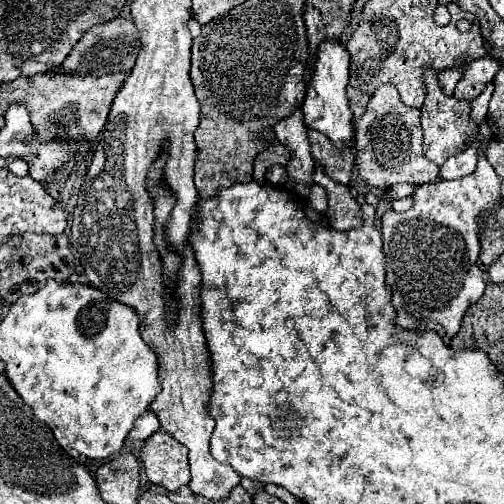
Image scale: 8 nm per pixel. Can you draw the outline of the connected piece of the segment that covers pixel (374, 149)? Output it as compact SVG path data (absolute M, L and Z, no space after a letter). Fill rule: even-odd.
M392 84L376 88L364 116L356 122L356 164L360 180L382 190L394 184L424 184L442 180L440 168L422 152L420 108L404 104Z

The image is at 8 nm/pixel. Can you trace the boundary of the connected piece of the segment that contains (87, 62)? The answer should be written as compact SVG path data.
M114 18L112 22L92 26L72 48L72 52L64 58L62 68L70 70L72 74L90 74L90 76L104 76L112 72L128 72L136 62L136 54L140 50L140 34L132 22L132 18Z

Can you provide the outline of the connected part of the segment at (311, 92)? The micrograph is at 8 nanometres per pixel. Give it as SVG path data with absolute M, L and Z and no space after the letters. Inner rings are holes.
M326 40L318 46L312 64L312 78L308 82L308 94L304 100L304 122L308 128L324 132L336 146L352 144L352 112L348 108L346 84L348 84L348 62L350 54L340 40Z

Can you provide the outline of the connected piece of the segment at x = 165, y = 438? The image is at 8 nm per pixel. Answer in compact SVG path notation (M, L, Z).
M158 430L144 442L140 458L152 484L164 486L166 490L178 490L190 482L188 448L176 442L164 430Z

